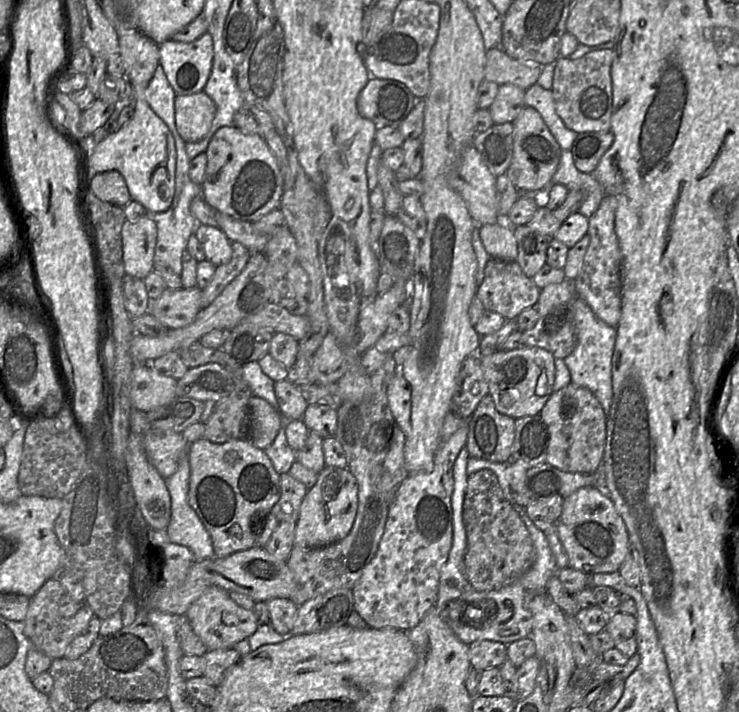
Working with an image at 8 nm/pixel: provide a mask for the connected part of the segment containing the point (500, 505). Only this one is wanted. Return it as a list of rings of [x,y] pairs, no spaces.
[[[482,469],[468,477],[463,523],[467,534],[464,574],[476,591],[498,590],[524,574],[534,563],[535,548],[526,525],[504,496],[491,470]]]

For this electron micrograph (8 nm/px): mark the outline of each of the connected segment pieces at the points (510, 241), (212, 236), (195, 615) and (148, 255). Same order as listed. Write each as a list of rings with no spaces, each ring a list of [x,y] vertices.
[[[506,221],[480,226],[480,238],[490,258],[503,261],[516,261],[518,245],[514,235],[514,226]]]
[[[200,224],[195,235],[203,246],[206,260],[216,267],[231,260],[231,241],[219,227]]]
[[[211,585],[193,602],[185,614],[194,633],[205,644],[209,651],[232,648],[237,642],[247,639],[259,627],[253,610],[238,606],[227,591]]]
[[[152,215],[127,219],[121,236],[126,274],[144,279],[154,268],[157,227]]]

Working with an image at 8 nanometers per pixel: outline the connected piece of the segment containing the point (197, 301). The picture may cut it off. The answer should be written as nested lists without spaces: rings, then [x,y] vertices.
[[[199,287],[194,288],[166,288],[165,291],[157,299],[149,301],[149,309],[147,313],[151,313],[158,321],[168,328],[180,328],[189,325],[194,321],[197,314],[202,310],[201,292]]]

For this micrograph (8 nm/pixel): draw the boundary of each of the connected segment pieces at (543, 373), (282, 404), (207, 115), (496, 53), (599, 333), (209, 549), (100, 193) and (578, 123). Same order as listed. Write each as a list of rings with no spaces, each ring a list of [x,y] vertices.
[[[534,346],[499,350],[479,356],[484,377],[498,412],[513,419],[540,414],[554,392],[555,357],[549,351]]]
[[[291,378],[276,381],[274,392],[279,404],[279,411],[286,421],[301,419],[309,405],[301,386]]]
[[[203,91],[176,95],[176,129],[185,143],[195,143],[209,132],[217,112],[215,102]]]
[[[501,47],[486,51],[484,77],[496,84],[512,84],[523,90],[537,83],[543,66],[510,57]]]
[[[575,297],[572,303],[572,314],[577,343],[574,350],[564,358],[564,362],[571,375],[571,383],[589,389],[600,402],[607,420],[610,411],[612,387],[612,355],[614,351],[617,331],[600,320],[582,299]]]
[[[184,450],[176,472],[165,479],[170,494],[171,514],[164,538],[190,549],[194,561],[212,559],[215,554],[211,537],[188,503],[189,478],[189,460],[187,450]]]
[[[116,170],[99,172],[88,184],[101,201],[125,207],[132,200],[123,176]]]
[[[613,49],[589,52],[578,59],[559,56],[555,61],[552,92],[555,109],[563,123],[578,134],[611,129]]]

